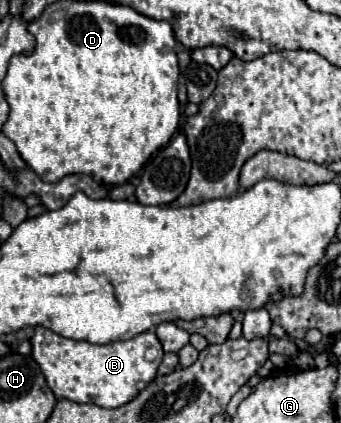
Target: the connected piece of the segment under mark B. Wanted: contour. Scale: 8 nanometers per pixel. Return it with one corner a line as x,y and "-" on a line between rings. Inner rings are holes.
34,327
34,335
30,337
30,343
32,343
32,357
40,365
46,385
52,389
52,393
58,399
68,399
68,401
76,401
76,403
94,403
100,407
120,407
120,405
128,403
132,397
136,397
136,393
140,393
144,387
148,387
148,383
156,377
158,365
164,357
162,345
152,331
140,333
128,341
92,345
88,341
66,339
46,327

